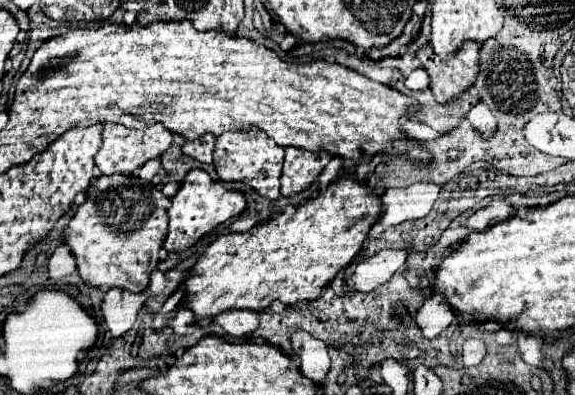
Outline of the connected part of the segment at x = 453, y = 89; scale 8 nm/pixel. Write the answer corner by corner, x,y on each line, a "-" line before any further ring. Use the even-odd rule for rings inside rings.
466,40
460,50
448,58
434,54
430,44
424,44
416,52
418,60
430,76
430,90
438,102
446,104
474,84
478,74
478,50
478,42

